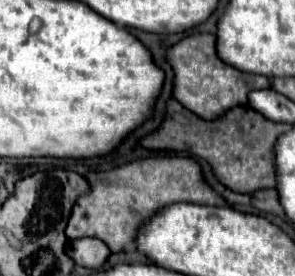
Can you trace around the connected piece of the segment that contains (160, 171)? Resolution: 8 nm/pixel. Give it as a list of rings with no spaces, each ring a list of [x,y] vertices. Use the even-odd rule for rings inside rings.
[[[156,157],[144,159],[130,165],[122,165],[104,173],[88,173],[86,179],[92,185],[88,195],[82,195],[72,209],[66,235],[68,239],[96,237],[102,239],[112,253],[126,251],[126,245],[136,241],[138,229],[158,211],[172,203],[196,203],[196,205],[218,205],[228,207],[226,199],[216,193],[204,179],[202,167],[192,157]],[[136,199],[138,199],[138,221],[136,221]]]

